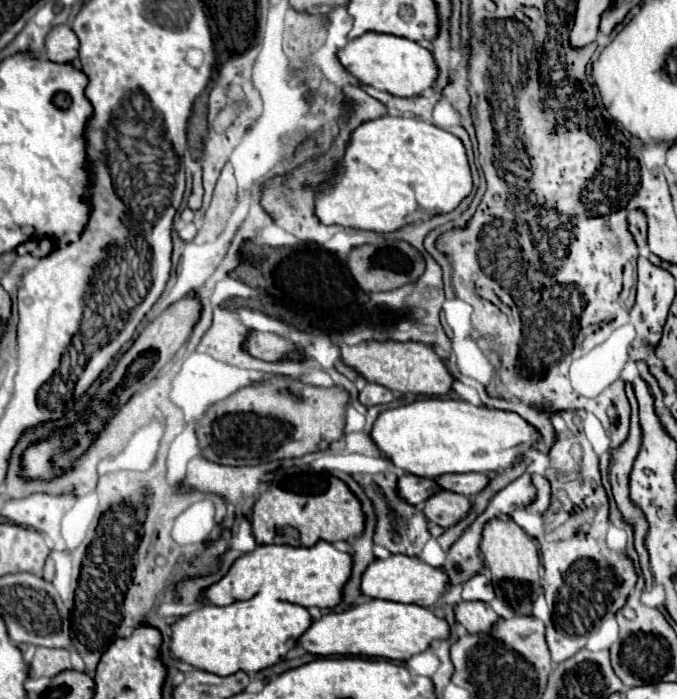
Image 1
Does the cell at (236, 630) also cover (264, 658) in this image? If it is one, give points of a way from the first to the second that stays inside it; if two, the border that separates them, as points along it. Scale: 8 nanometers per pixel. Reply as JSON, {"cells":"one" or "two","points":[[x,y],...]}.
{"cells":"one","points":[[249,641]]}

